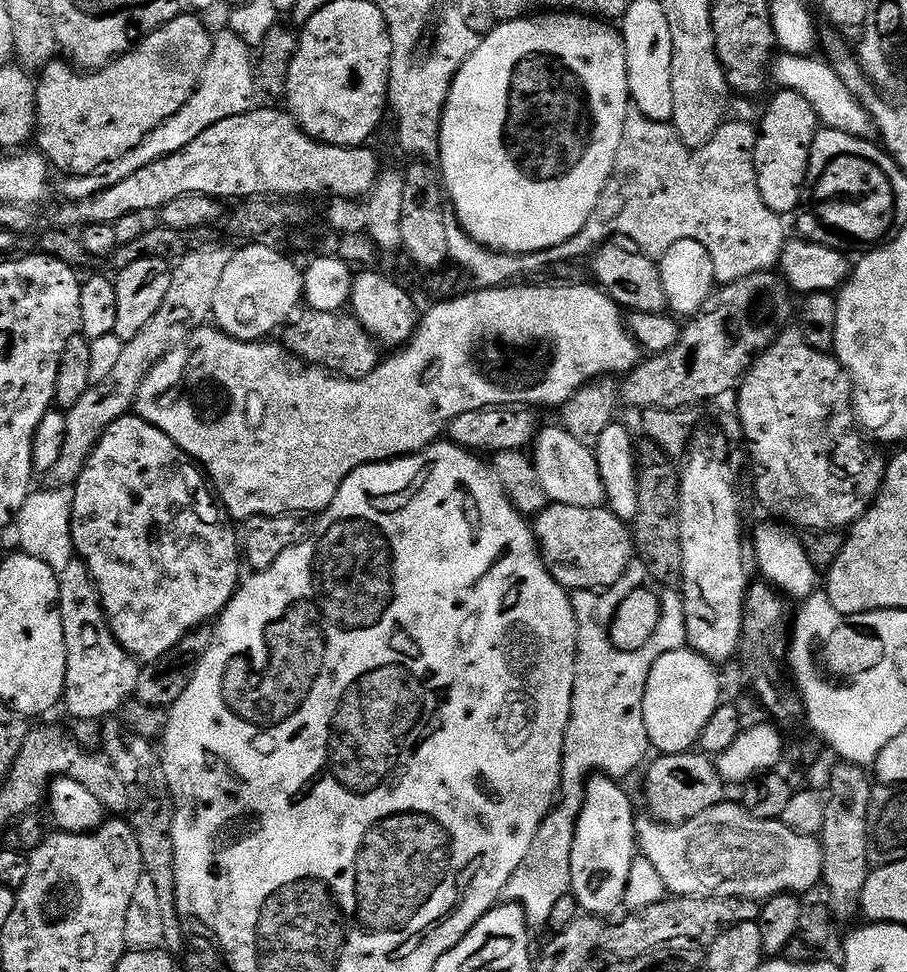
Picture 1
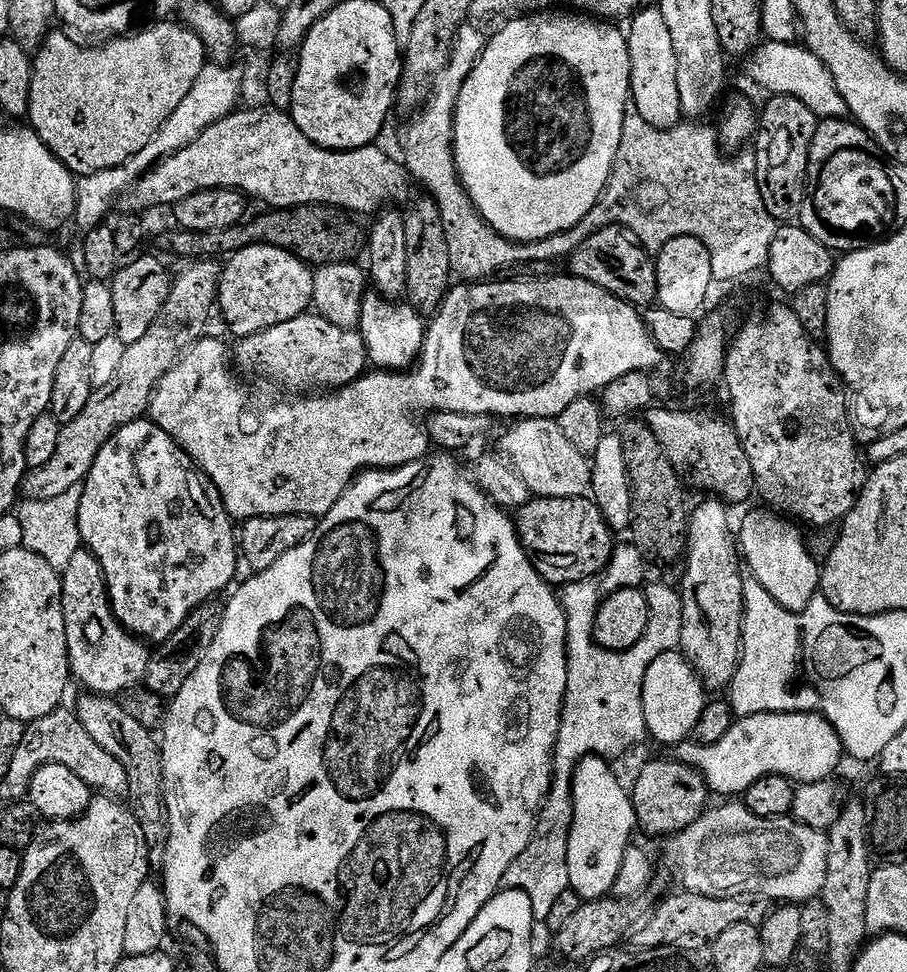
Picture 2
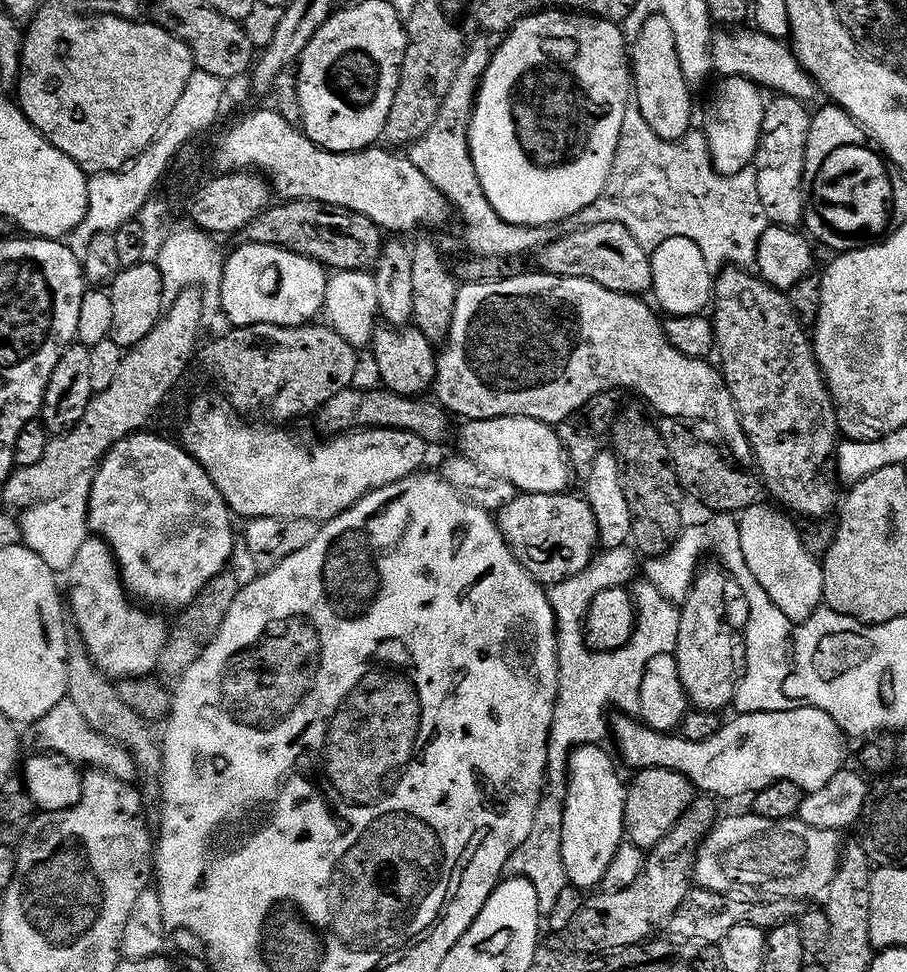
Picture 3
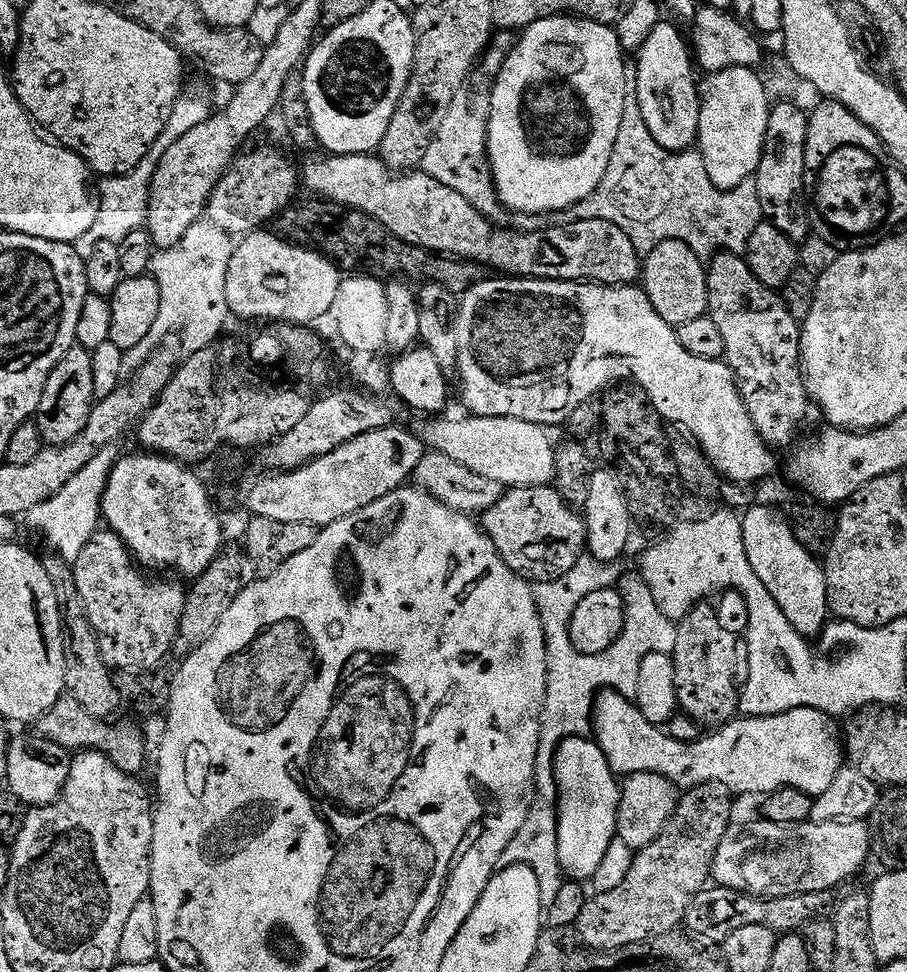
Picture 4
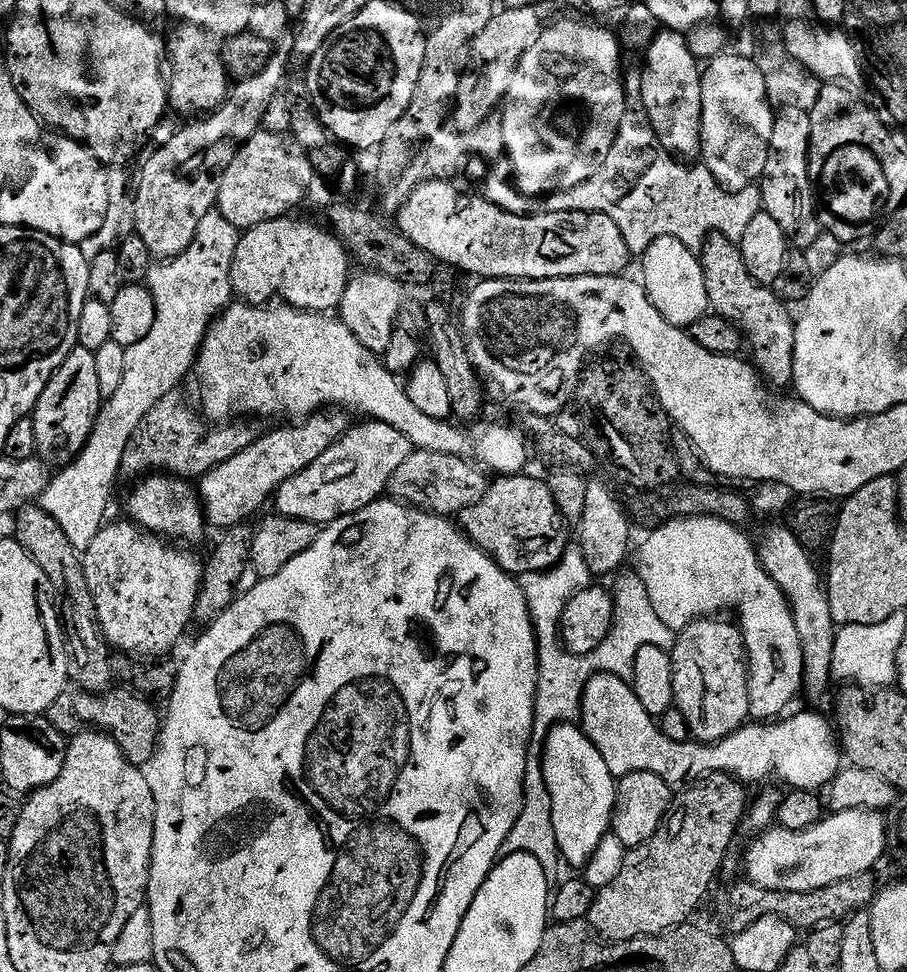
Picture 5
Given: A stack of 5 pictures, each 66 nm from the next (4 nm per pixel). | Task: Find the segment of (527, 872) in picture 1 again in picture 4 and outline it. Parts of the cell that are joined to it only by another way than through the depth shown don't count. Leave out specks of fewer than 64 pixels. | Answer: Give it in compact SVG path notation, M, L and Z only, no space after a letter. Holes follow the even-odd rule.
M583 555L574 562L570 574L558 578L554 582L536 584L533 592L540 614L544 618L546 642L548 643L548 689L546 702L542 710L540 723L540 741L538 742L538 762L534 774L534 802L526 814L526 822L522 822L522 830L510 841L510 846L502 850L500 868L509 868L515 864L525 864L533 874L534 888L538 893L541 905L554 902L558 890L566 883L562 866L558 862L558 790L554 762L556 751L563 740L572 736L585 738L593 735L592 708L596 704L596 693L605 688L613 688L623 696L635 697L638 690L639 671L642 660L648 653L670 654L677 646L677 630L679 625L669 619L658 607L658 602L651 593L650 586L639 571L632 570L620 580L619 563L607 564L598 558ZM617 588L623 604L626 606L626 622L623 634L618 642L612 643L602 654L582 654L572 645L570 636L571 619L574 610L586 594L594 594L594 590Z

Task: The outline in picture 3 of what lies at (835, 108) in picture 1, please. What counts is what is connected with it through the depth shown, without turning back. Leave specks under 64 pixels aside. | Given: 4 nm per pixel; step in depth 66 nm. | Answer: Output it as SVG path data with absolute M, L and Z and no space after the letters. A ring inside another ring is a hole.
M720 30L712 37L712 66L721 77L742 76L752 80L761 89L773 88L773 93L792 96L796 100L812 102L818 87L816 81L792 53L783 40L775 40L759 30Z

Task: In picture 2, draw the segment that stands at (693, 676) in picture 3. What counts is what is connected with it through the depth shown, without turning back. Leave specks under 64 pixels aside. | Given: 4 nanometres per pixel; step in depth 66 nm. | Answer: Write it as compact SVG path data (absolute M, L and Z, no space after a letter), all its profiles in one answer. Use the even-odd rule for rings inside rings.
M704 498L697 508L693 507L690 512L690 519L688 522L688 546L686 549L686 561L688 560L688 569L684 572L684 588L679 589L681 604L682 604L682 634L679 651L682 653L685 660L692 665L696 670L696 675L704 681L705 689L712 690L712 688L727 689L732 683L732 679L736 677L736 671L740 665L740 653L742 651L742 633L744 630L744 576L742 569L742 560L738 555L738 544L734 539L734 528L728 525L729 509L725 507L721 501L715 498Z

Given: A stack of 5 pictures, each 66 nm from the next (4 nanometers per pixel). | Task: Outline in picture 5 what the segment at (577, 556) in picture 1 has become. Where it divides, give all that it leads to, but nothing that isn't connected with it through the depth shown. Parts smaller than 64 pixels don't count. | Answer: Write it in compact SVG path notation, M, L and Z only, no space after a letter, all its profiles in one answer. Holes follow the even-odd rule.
M529 474L515 476L500 476L488 485L486 494L474 506L458 513L458 527L473 544L476 544L487 554L503 572L519 578L531 572L542 572L555 566L566 554L570 546L569 529L555 504L554 494L551 493L543 479L535 480Z

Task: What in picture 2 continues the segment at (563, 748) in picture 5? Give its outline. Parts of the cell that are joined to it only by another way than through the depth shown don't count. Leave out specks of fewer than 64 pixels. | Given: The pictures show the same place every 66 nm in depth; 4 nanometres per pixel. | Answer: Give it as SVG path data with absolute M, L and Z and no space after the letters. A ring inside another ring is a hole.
M588 756L572 776L574 818L568 839L570 878L567 883L584 902L602 900L611 893L622 858L633 843L632 831L635 833L638 828L629 789L608 764L611 763L605 757Z

